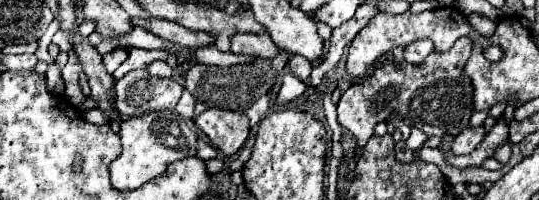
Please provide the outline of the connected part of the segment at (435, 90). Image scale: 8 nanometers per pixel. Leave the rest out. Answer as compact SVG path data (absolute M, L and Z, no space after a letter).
M461 37L451 51L443 55L431 53L419 67L407 61L401 61L401 67L397 67L393 57L383 59L383 63L377 63L377 71L371 79L351 85L341 95L337 105L339 123L355 135L359 147L363 147L363 143L367 143L367 139L373 135L373 127L379 121L385 121L393 111L399 111L409 127L415 125L429 137L443 137L445 133L459 135L473 115L471 83L467 83L467 79L461 75L473 47L475 43L471 37Z

